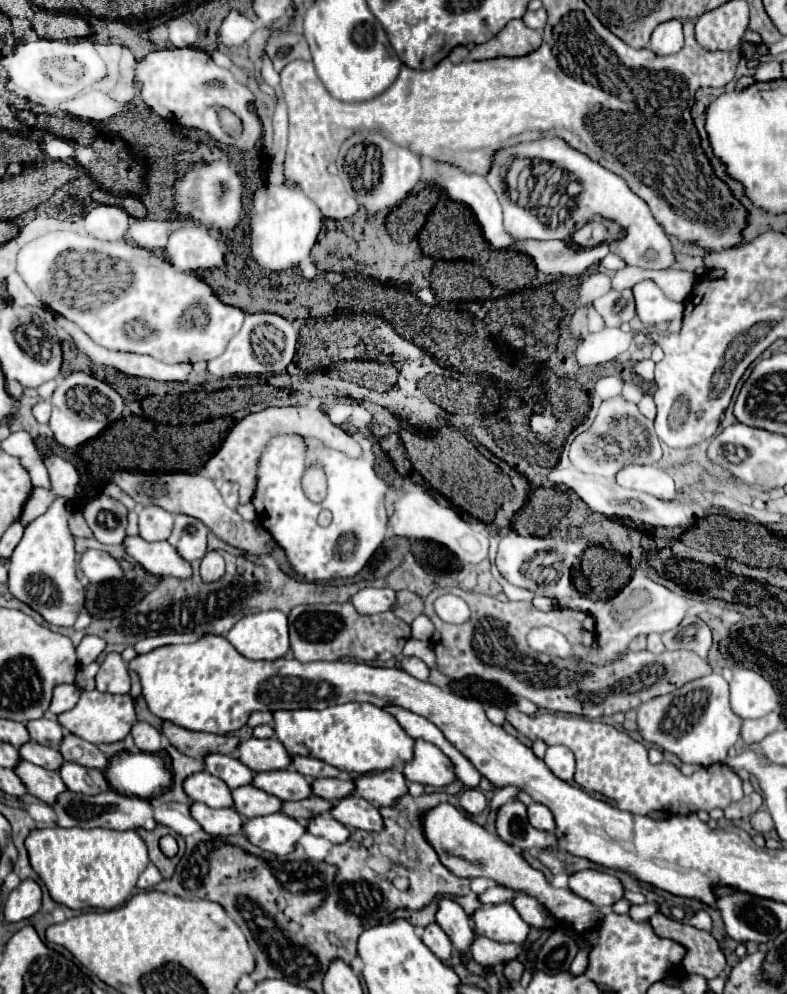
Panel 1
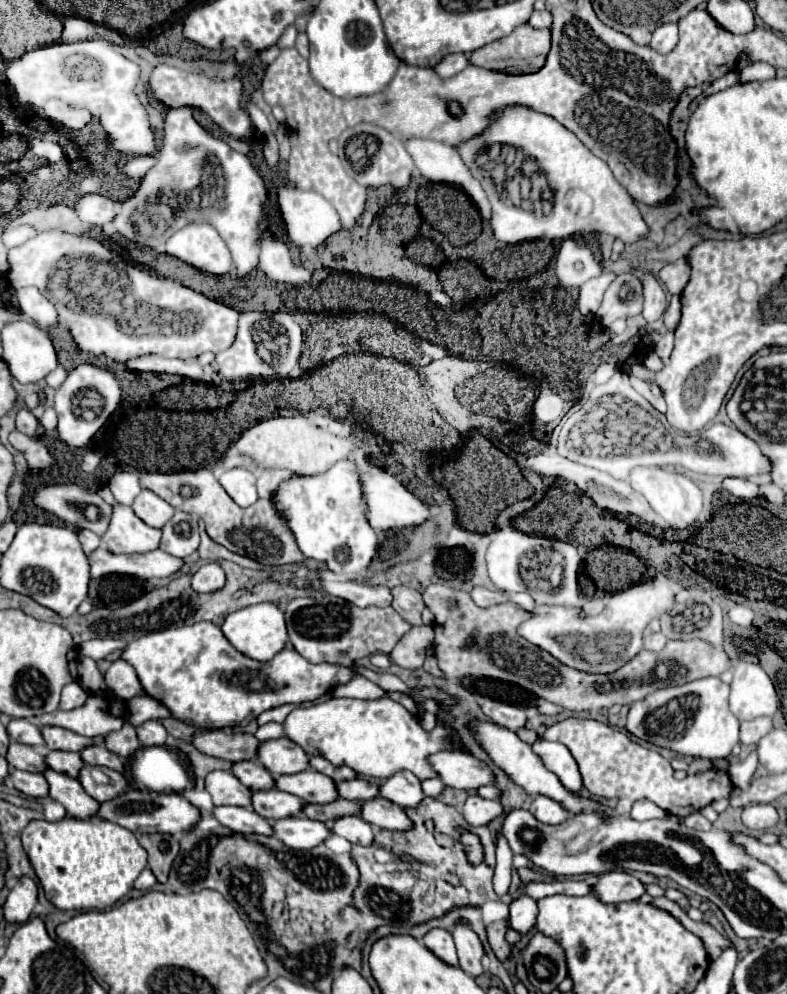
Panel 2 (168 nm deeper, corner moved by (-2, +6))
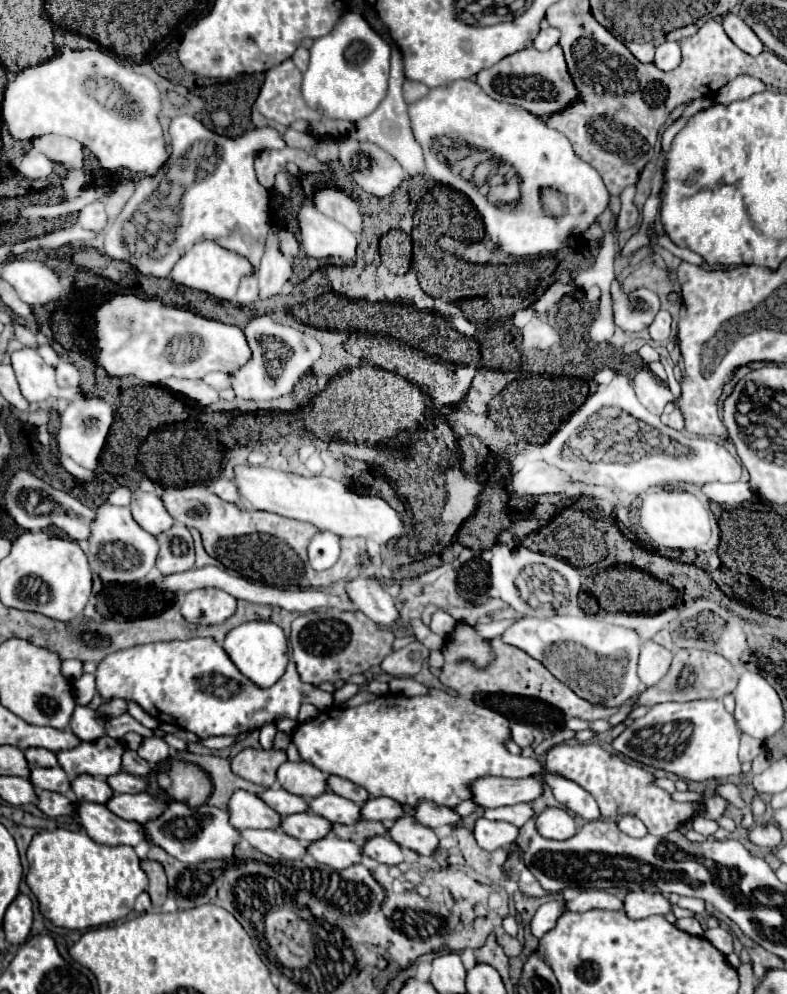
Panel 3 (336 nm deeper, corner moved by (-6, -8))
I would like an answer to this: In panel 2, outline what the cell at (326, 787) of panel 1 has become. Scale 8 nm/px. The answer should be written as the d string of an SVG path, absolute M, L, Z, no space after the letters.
M349 779L349 781L341 781L337 783L337 793L343 799L351 799L351 801L367 801L379 795L379 787L371 781L365 779Z

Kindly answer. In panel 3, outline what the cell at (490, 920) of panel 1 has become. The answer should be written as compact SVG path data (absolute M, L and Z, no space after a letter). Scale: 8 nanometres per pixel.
M563 899L549 901L549 903L541 905L541 907L537 909L533 921L529 923L529 925L531 925L531 933L533 933L535 937L543 937L547 931L551 931L551 929L557 925L559 917L561 917L565 911L567 911L567 907L565 907L565 901L563 901Z

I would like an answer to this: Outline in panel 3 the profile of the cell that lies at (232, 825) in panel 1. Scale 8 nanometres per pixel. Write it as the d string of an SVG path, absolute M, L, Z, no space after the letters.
M245 829L241 835L255 849L259 849L261 853L265 853L277 861L285 861L285 859L295 861L295 859L303 859L307 855L307 845L301 843L299 839L287 835L281 829L277 829L277 831Z

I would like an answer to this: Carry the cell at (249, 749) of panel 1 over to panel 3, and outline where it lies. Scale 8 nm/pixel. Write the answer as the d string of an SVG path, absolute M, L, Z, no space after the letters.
M283 763L277 771L277 781L285 791L305 799L319 797L327 791L327 775L311 763Z

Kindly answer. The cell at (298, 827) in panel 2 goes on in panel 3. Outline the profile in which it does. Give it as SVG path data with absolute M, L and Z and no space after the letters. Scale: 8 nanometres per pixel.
M327 835L325 839L319 839L317 843L307 845L309 855L317 859L319 863L325 863L333 869L347 869L361 861L363 853L361 847L353 841L343 841L337 835Z

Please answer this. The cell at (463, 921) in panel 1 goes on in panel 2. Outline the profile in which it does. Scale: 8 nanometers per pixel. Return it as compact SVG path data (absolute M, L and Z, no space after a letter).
M459 921L455 923L455 927L451 929L453 941L457 945L457 955L459 955L459 967L469 973L471 977L477 977L483 973L481 967L481 957L483 957L483 945L481 939L477 937L477 933L465 923Z

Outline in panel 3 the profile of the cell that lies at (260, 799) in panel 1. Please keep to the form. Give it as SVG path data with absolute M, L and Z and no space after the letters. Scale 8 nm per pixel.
M297 813L297 815L287 815L281 821L281 829L299 839L299 841L307 841L307 843L315 843L323 837L327 837L331 833L331 823L325 817L319 817L315 813Z

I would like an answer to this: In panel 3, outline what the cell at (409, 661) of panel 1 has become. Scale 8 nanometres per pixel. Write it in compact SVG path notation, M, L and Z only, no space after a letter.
M409 643L407 647L393 651L381 661L381 669L393 677L413 677L419 673L423 659L429 655L429 649L421 643Z

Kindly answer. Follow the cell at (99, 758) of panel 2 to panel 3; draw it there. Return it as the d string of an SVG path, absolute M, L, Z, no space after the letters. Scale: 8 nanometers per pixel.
M117 773L107 779L107 783L113 787L115 793L143 793L149 789L147 777L137 777L129 773Z

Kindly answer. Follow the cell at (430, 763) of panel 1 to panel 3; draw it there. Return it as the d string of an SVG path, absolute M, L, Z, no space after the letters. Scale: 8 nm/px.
M485 777L473 783L473 801L485 807L503 807L523 801L535 801L543 795L543 785L537 777L525 779L505 779L505 777Z

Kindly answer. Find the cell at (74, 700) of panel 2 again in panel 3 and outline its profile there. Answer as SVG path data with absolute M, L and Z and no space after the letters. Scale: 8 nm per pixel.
M75 707L73 719L71 719L71 731L81 741L97 741L105 735L103 721L97 717L97 713L89 707Z

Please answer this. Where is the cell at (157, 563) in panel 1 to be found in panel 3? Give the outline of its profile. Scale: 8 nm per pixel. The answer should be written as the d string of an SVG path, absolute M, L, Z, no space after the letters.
M103 503L95 511L95 519L91 521L87 559L89 559L91 571L97 573L103 583L143 581L155 565L157 541L153 535L149 535L145 529L141 529L135 523L129 507L117 507L111 503Z

